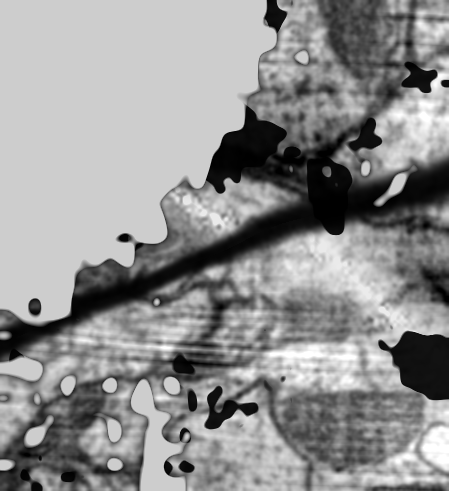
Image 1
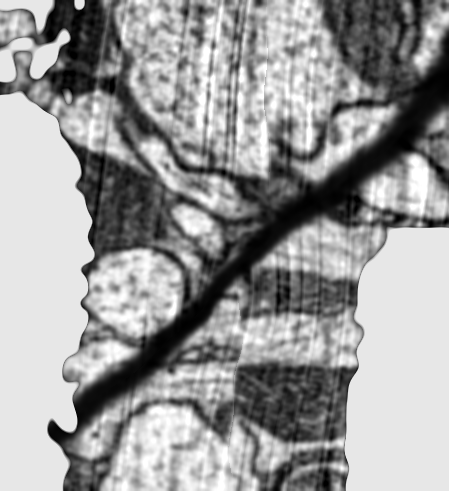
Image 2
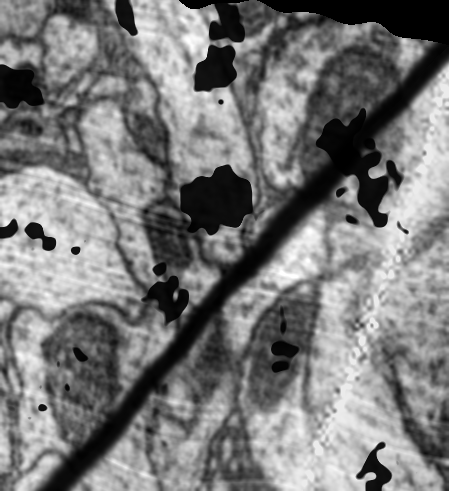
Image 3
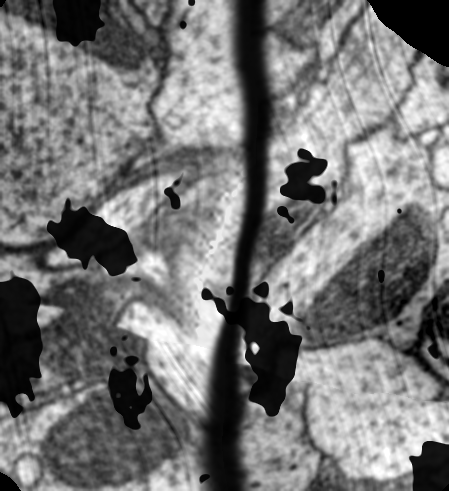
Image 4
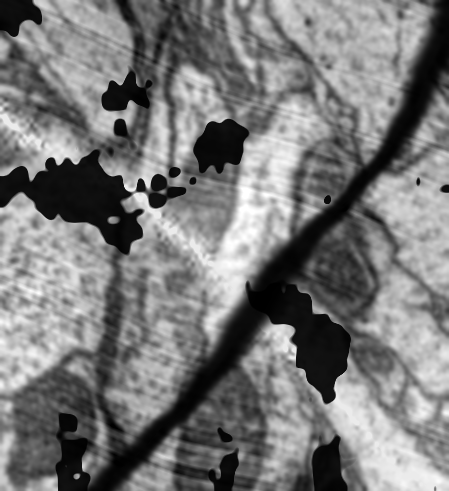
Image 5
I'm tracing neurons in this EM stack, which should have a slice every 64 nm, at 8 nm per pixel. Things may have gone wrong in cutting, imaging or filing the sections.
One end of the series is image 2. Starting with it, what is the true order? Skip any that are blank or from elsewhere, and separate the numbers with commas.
2, 4, 1, 3, 5

